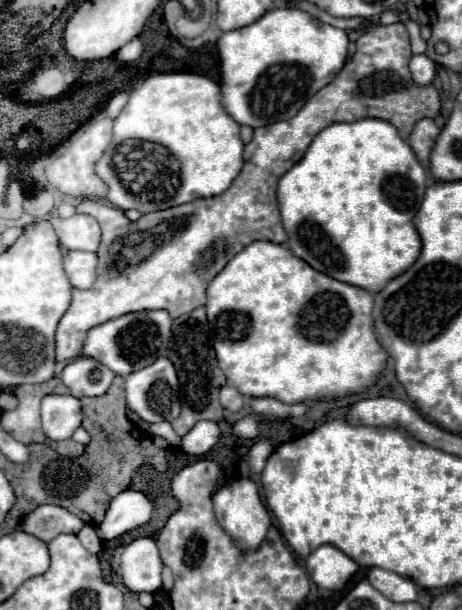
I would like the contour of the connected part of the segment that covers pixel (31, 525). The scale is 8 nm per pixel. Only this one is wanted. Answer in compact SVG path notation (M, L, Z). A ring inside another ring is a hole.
M39 505L35 511L31 511L25 521L21 523L21 529L43 539L51 541L59 533L79 533L83 527L83 521L55 505Z

